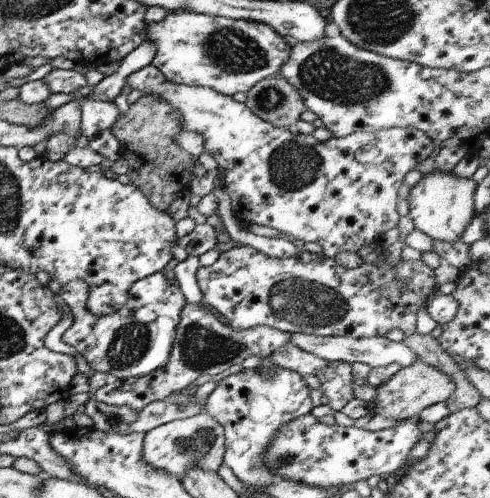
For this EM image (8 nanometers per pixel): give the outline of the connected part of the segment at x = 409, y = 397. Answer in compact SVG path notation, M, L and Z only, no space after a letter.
M417 358L409 366L401 367L387 382L375 387L377 395L369 403L371 414L381 414L385 417L398 418L401 421L411 419L423 408L444 401L455 388L449 375L444 375L438 368L425 364Z

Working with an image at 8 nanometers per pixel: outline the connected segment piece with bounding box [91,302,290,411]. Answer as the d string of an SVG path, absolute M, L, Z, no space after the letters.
M185 303L179 313L179 320L177 326L175 326L175 338L169 352L169 358L167 364L161 368L155 369L152 373L145 376L135 377L128 379L114 379L112 383L105 384L97 391L93 392L91 396L96 402L107 404L111 406L128 406L130 409L140 411L143 407L153 401L160 401L165 396L169 396L171 392L179 393L180 390L184 390L186 386L189 386L197 376L217 376L219 372L227 370L231 364L241 364L245 358L249 356L257 356L257 358L264 359L270 356L270 352L282 347L285 343L288 343L290 333L284 333L283 331L271 328L267 325L257 325L248 329L235 330L228 326L227 323L215 314L213 310L210 310L207 306L201 303Z

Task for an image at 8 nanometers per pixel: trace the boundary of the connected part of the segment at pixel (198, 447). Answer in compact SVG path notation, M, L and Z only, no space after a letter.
M207 412L184 419L175 419L148 430L142 440L142 457L149 467L166 470L180 476L191 467L201 467L208 471L217 470L224 453L224 434L220 424Z

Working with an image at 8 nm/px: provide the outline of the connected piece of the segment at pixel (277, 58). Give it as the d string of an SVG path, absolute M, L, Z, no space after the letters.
M189 11L166 12L160 22L145 24L145 40L154 46L154 57L150 64L172 83L207 87L218 93L229 95L245 92L258 80L278 74L281 63L286 61L291 48L271 27L241 19L212 17Z

